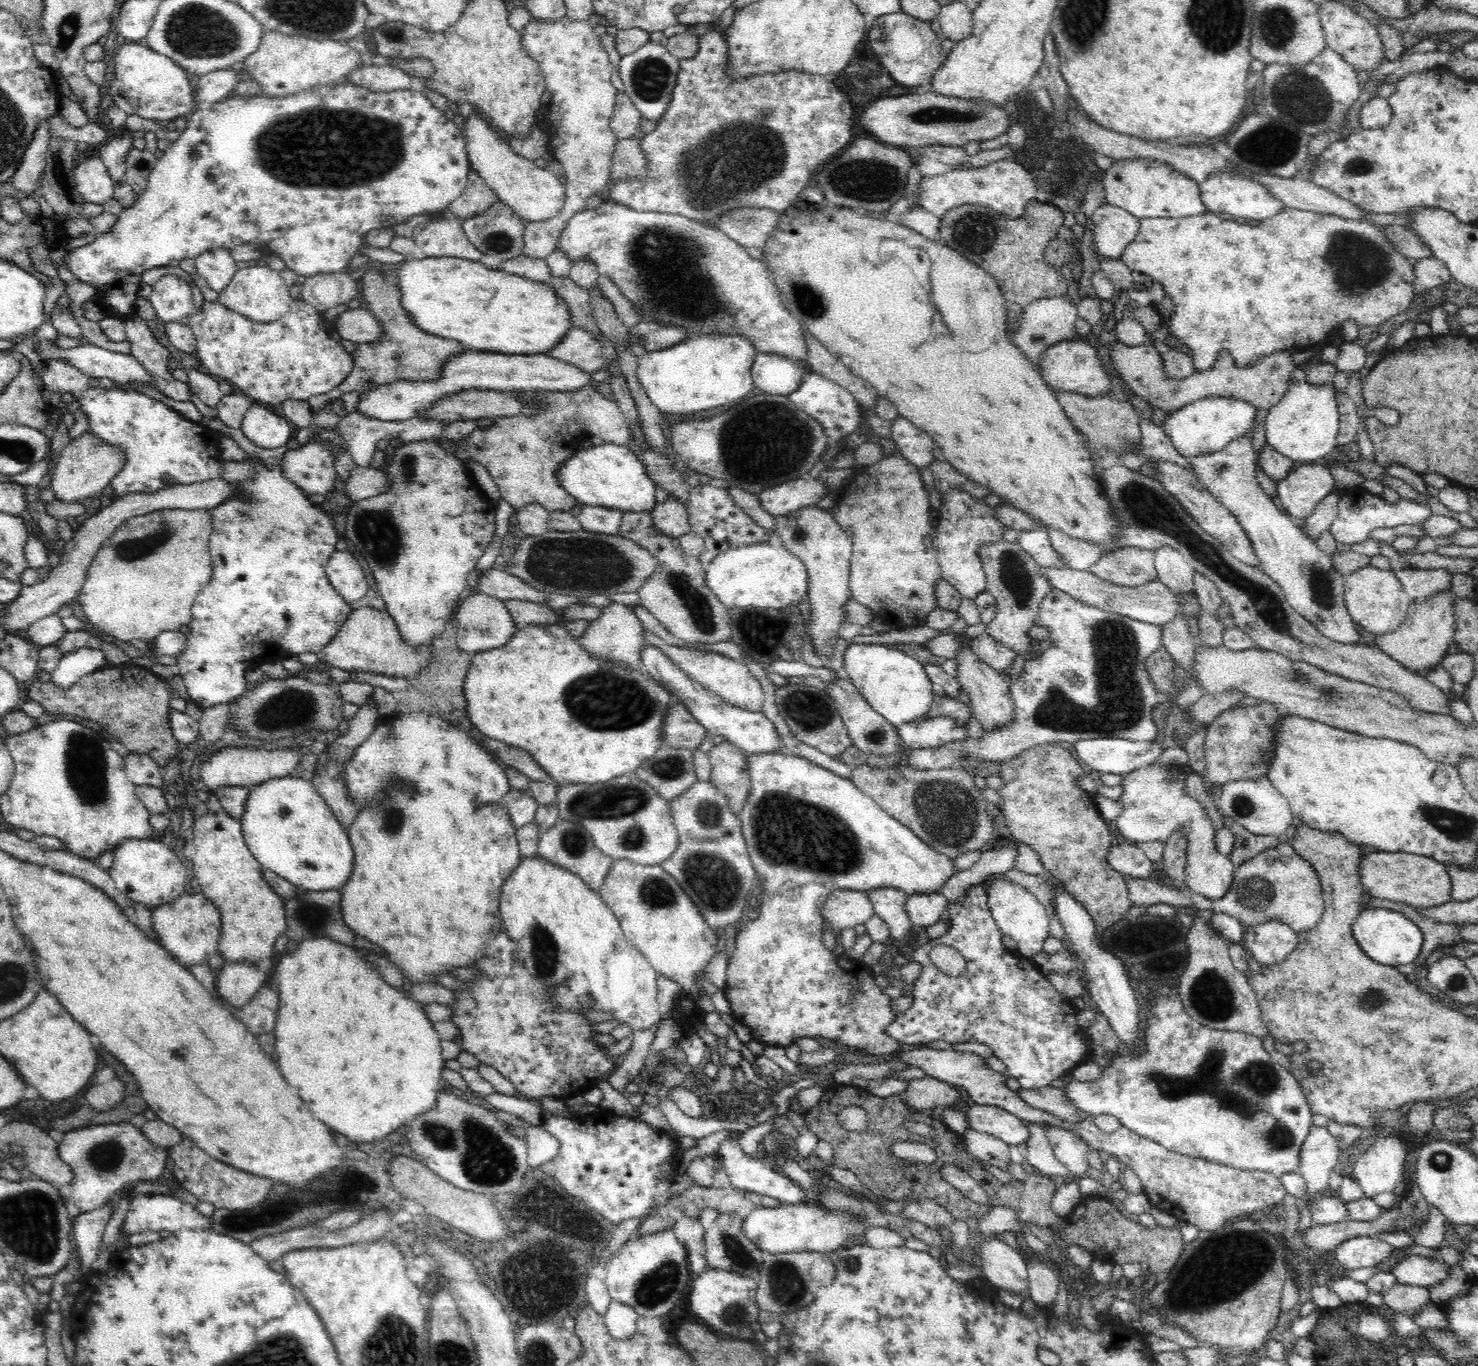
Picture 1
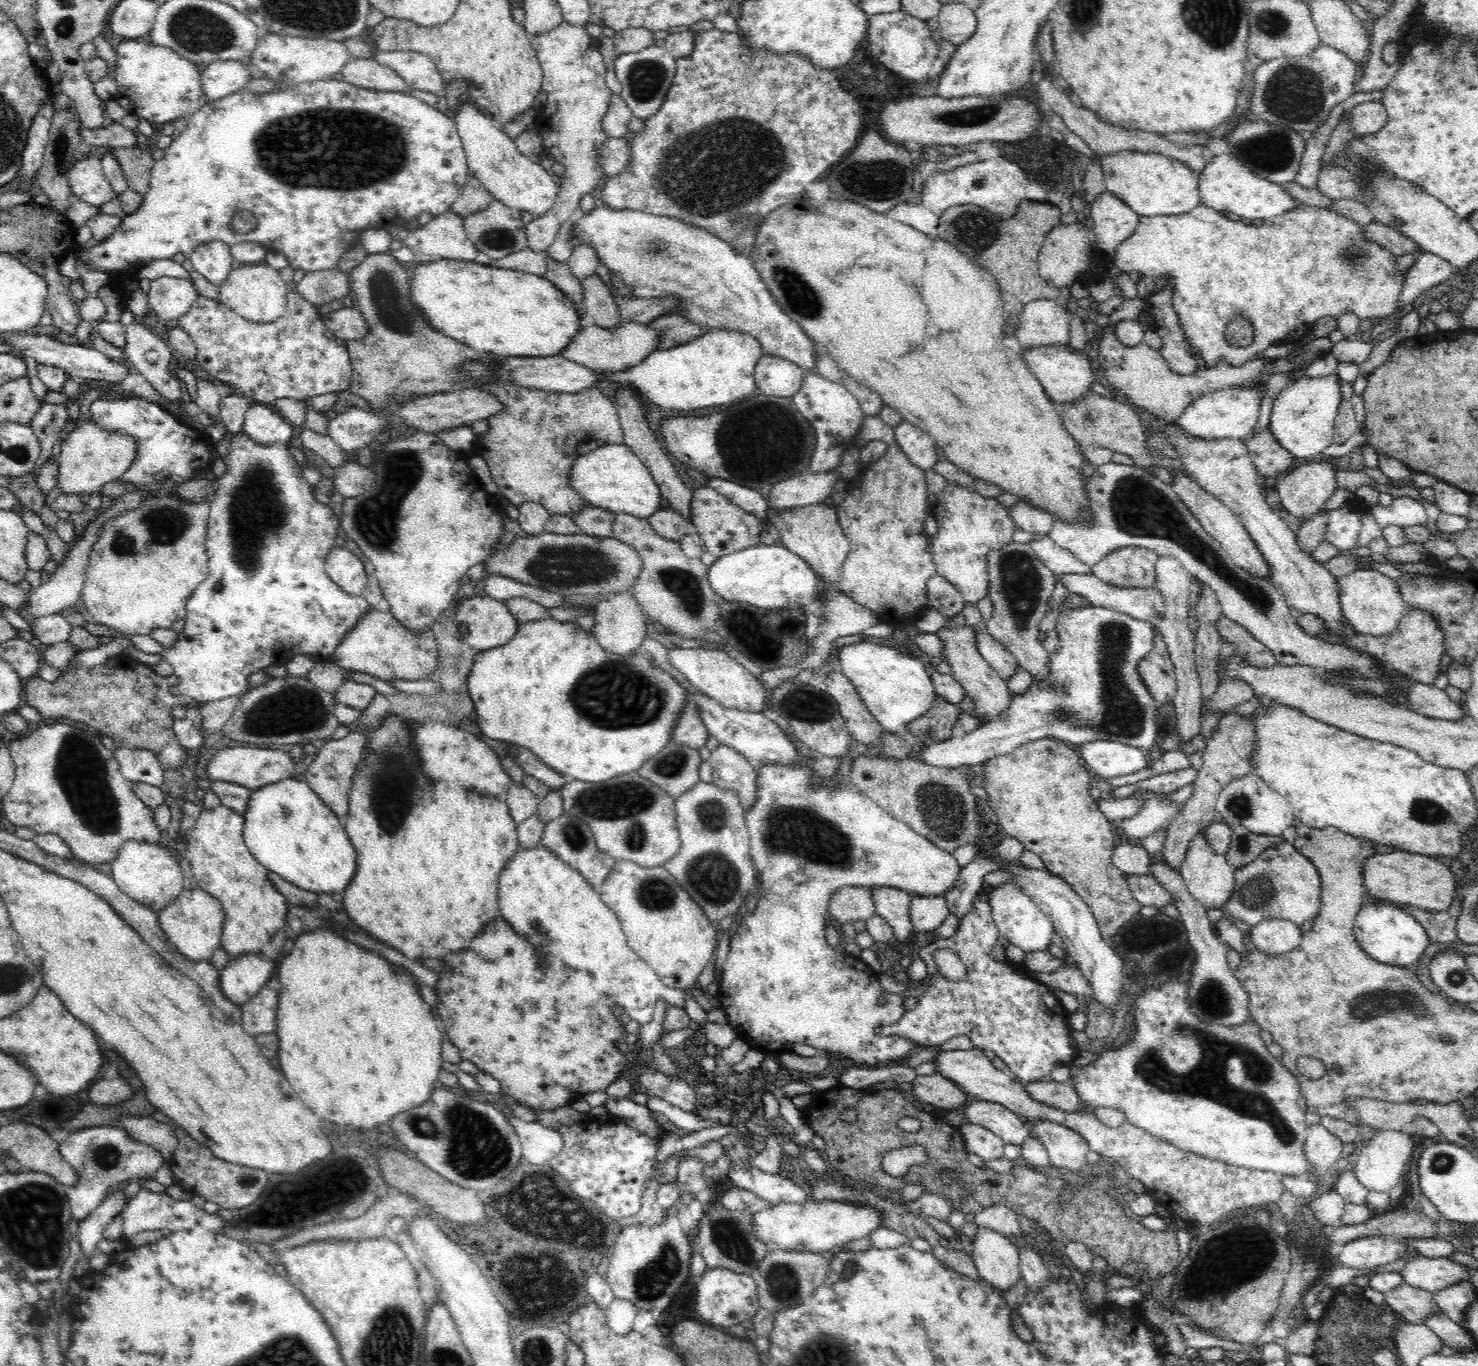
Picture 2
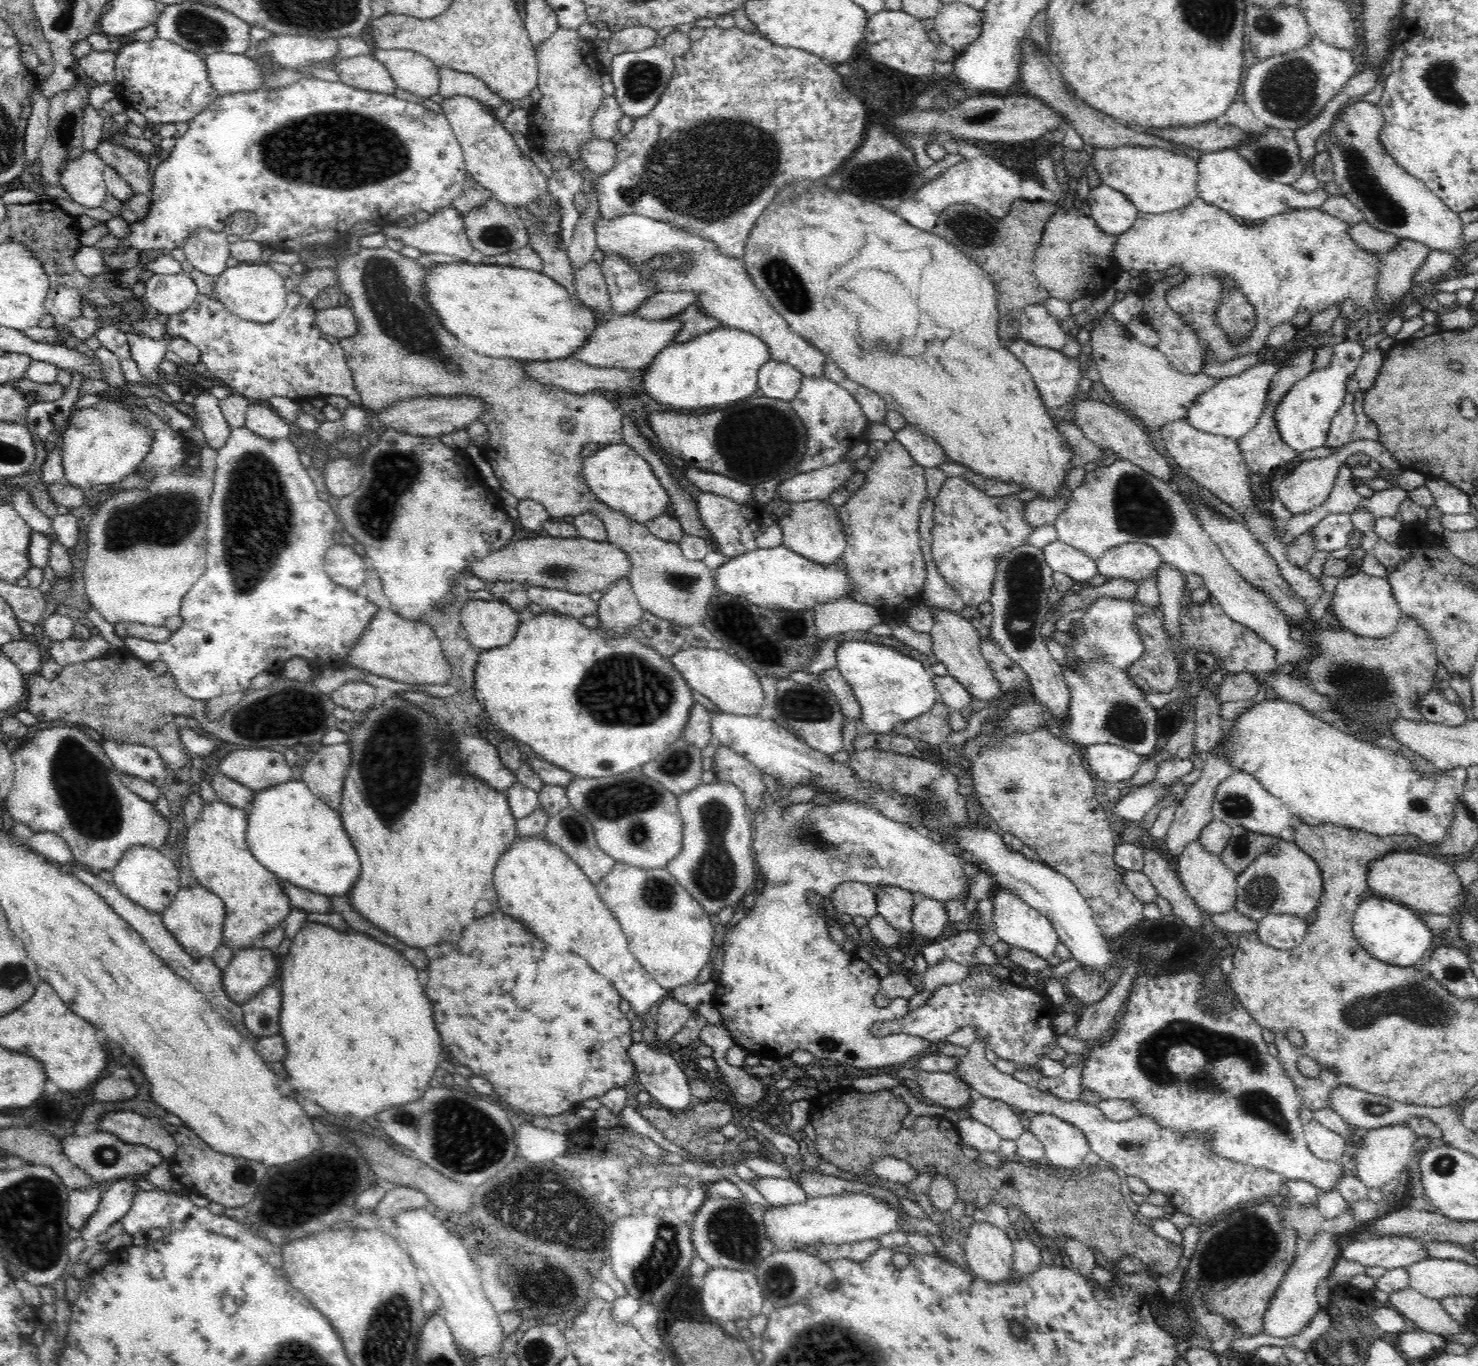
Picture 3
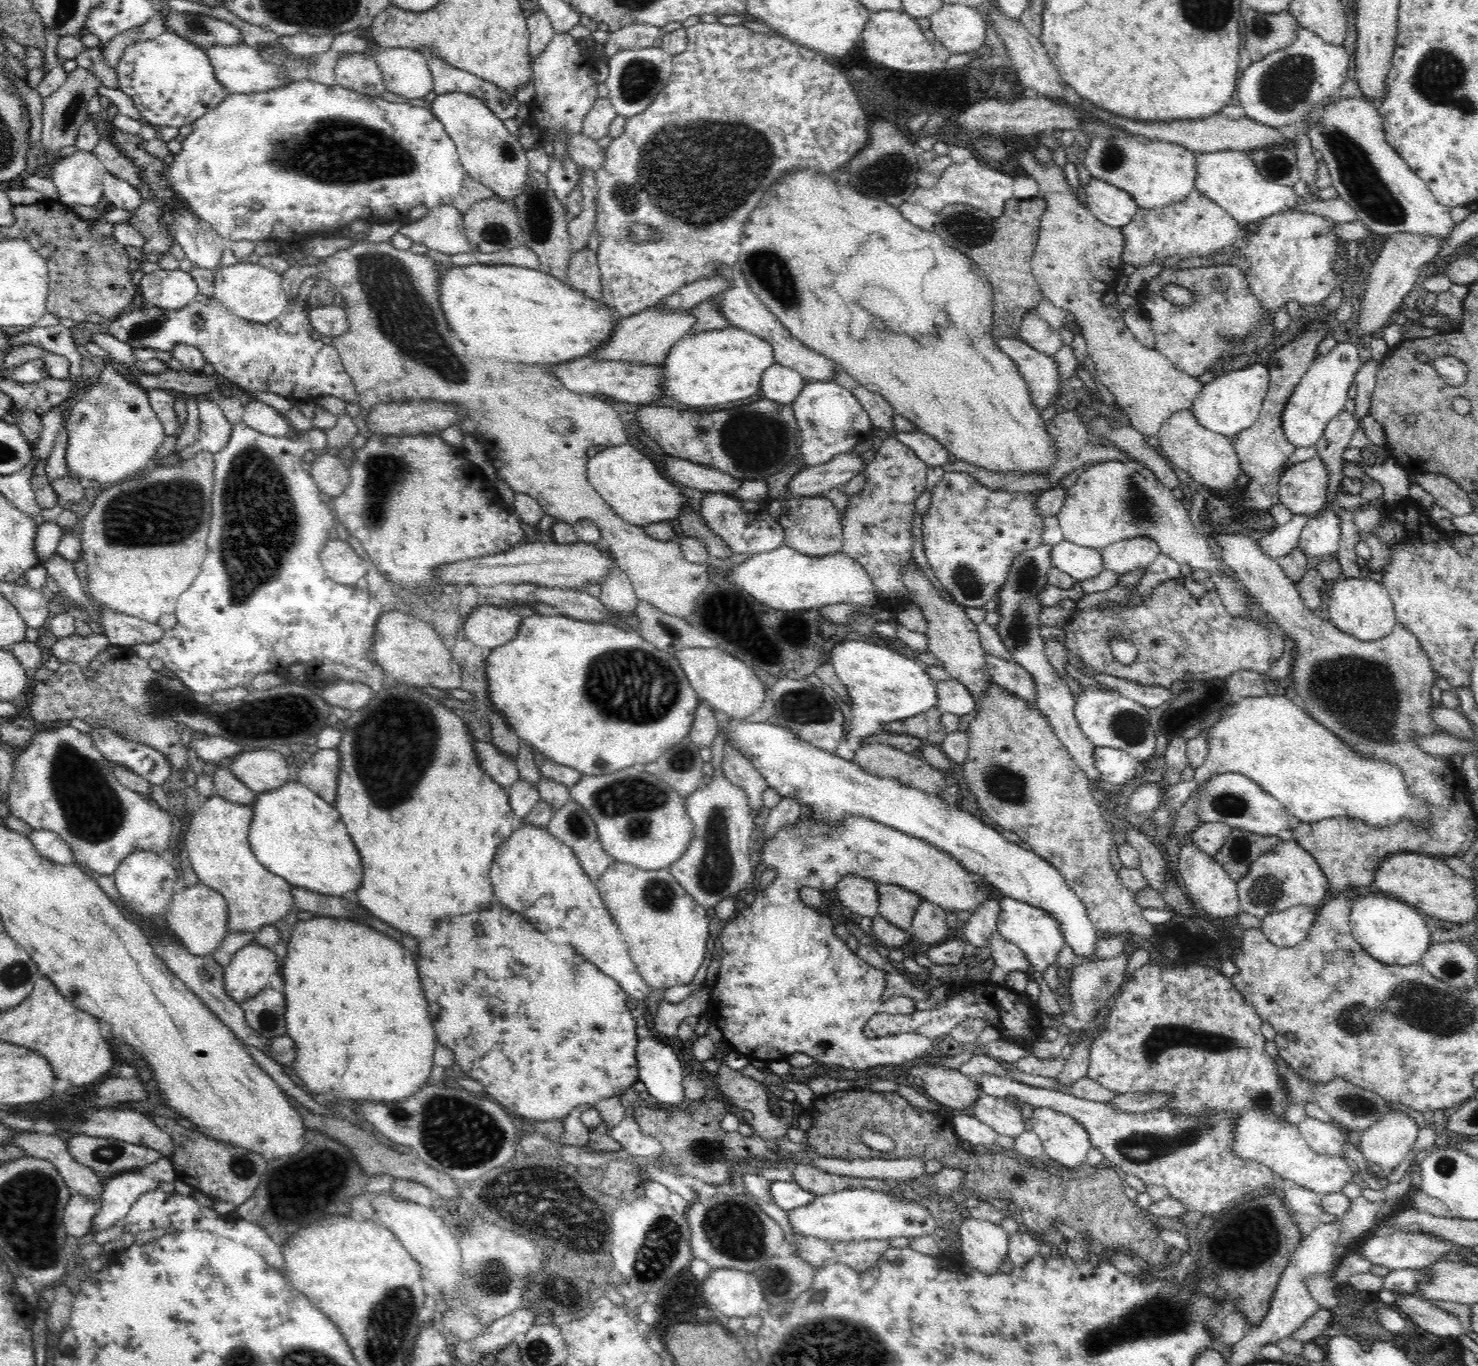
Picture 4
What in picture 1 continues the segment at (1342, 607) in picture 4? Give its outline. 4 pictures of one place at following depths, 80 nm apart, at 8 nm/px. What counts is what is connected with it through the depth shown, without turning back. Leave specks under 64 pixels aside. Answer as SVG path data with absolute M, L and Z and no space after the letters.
M1370 565L1344 576L1344 599L1356 626L1376 635L1396 630L1404 622L1409 606L1414 602L1404 590L1396 573Z

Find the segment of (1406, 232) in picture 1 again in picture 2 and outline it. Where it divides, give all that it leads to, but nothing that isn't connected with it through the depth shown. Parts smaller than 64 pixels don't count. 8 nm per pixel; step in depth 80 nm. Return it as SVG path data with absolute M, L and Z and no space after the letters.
M1372 222L1368 226L1362 228L1366 239L1372 239L1388 252L1396 256L1404 256L1404 254L1414 254L1421 250L1421 246L1412 241L1411 238L1406 237L1400 229L1392 226L1384 225L1382 223Z

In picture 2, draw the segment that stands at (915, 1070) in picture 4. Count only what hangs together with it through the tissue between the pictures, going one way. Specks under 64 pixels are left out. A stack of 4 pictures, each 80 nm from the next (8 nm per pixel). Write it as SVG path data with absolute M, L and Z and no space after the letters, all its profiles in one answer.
M936 1072L933 1075L918 1075L911 1085L918 1104L954 1110L966 1100L966 1092L950 1078Z

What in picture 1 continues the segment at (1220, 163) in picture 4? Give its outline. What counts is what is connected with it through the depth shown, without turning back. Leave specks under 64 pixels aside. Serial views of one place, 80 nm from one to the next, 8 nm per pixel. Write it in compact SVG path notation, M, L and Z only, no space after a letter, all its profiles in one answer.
M1218 170L1218 172L1210 174L1210 178L1200 182L1199 189L1203 203L1209 212L1229 214L1249 220L1251 223L1259 223L1268 218L1273 218L1286 208L1259 182L1251 178L1245 178L1242 172L1221 172L1221 170Z

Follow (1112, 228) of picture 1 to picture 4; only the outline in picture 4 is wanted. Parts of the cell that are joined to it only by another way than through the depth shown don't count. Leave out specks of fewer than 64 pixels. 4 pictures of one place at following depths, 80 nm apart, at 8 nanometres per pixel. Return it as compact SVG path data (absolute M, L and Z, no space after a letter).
M1092 178L1085 187L1085 192L1087 209L1106 226L1123 229L1132 222L1139 210L1131 194L1111 183Z

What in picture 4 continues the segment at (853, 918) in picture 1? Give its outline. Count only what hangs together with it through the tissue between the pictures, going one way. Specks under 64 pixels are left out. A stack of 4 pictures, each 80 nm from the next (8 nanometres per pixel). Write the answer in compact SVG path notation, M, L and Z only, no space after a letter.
M855 874L844 876L835 886L837 904L848 908L858 918L874 919L879 910L878 882Z

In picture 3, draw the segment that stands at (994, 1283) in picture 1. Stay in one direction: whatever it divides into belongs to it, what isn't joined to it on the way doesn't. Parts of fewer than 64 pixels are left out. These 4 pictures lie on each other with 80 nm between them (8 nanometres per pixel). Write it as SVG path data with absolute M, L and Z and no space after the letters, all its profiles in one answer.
M987 1222L971 1224L964 1253L969 1269L984 1280L1006 1282L1012 1277L1014 1249L1007 1232Z

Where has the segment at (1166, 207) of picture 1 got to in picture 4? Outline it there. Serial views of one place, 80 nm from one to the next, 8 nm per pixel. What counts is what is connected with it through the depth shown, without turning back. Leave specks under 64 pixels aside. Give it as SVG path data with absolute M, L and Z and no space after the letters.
M1092 138L1084 166L1090 171L1092 178L1111 183L1120 190L1132 195L1139 208L1157 210L1184 200L1195 190L1197 176L1196 155L1172 142L1132 138Z

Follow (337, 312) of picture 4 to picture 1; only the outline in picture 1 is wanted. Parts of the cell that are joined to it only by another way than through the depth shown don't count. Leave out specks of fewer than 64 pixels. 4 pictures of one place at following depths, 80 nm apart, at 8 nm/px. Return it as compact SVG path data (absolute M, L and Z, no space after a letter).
M362 307L348 309L344 314L340 314L333 330L336 330L342 339L358 344L378 342L384 337L382 323L374 317L374 313Z

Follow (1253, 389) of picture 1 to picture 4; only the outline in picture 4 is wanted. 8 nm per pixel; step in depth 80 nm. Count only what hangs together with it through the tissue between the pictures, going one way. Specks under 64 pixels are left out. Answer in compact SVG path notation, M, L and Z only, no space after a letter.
M1030 150L1020 154L1016 164L1036 181L1046 203L1031 260L1031 273L1036 277L1042 296L1067 310L1081 327L1089 367L1114 395L1116 405L1127 421L1144 436L1157 436L1172 414L1191 410L1204 383L1198 377L1178 370L1158 350L1143 346L1126 327L1123 315L1115 307L1101 303L1101 298L1114 289L1123 265L1123 229L1106 226L1096 219L1076 199L1063 168L1059 169L1053 160L1046 166L1040 165Z

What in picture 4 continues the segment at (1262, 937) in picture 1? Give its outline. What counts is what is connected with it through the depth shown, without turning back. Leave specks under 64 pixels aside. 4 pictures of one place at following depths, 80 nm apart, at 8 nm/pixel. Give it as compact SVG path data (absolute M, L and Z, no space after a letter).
M1294 906L1286 911L1268 914L1262 919L1261 930L1272 944L1291 948L1300 945L1316 924L1319 906Z

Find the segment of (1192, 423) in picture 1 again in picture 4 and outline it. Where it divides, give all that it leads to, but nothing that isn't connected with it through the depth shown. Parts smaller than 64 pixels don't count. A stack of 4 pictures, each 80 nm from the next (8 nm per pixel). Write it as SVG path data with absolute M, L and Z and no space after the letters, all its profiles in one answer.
M1254 363L1244 369L1230 371L1204 385L1191 406L1192 415L1204 428L1226 437L1241 434L1260 417L1269 389L1270 369L1267 364Z

